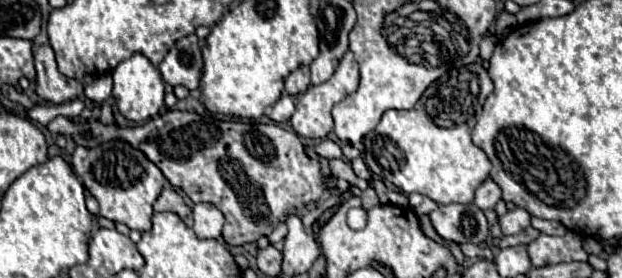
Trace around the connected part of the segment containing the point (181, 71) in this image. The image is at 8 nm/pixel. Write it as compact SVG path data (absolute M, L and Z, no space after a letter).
M196 34L180 38L158 68L166 84L196 90L204 70L204 58Z

